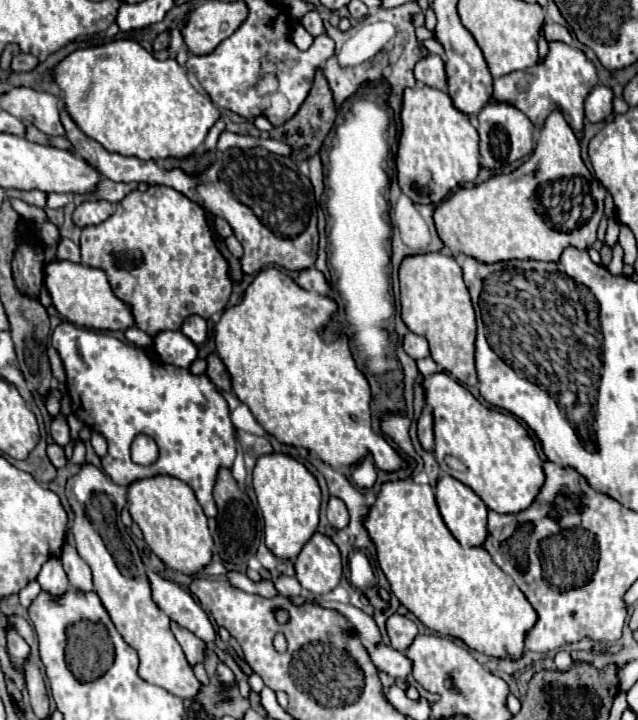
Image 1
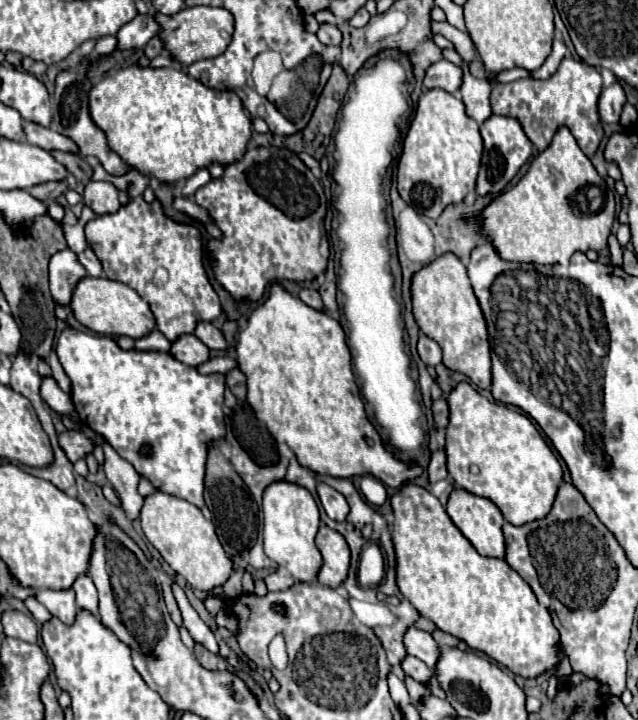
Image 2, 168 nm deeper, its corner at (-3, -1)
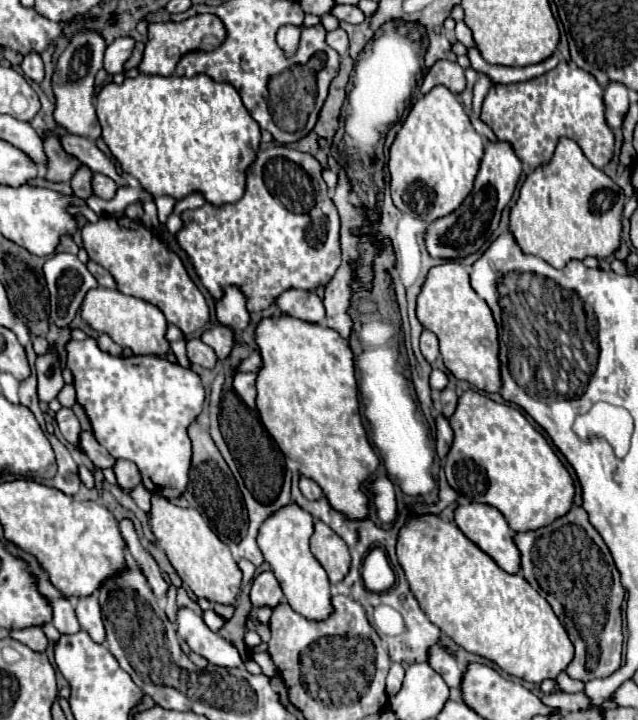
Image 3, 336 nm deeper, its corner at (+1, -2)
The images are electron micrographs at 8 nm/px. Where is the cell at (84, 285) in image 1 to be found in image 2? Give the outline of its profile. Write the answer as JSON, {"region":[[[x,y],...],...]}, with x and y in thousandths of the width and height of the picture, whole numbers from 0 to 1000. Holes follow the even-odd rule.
{"region":[[[135,383],[122,392],[113,411],[113,433],[125,450],[163,467],[204,467],[207,472],[216,472],[223,467],[232,467],[245,456],[245,442],[235,425],[210,403],[163,383]]]}

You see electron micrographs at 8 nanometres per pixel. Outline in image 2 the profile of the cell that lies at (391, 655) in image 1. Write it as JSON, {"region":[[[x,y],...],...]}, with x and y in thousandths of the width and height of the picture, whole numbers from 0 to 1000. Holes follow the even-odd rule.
{"region":[[[639,911],[630,919],[630,928],[633,928],[633,936],[636,939],[646,939],[649,944],[661,947],[668,956],[671,956],[671,947],[677,944],[677,939],[680,939],[680,933],[665,919],[658,919],[652,911]]]}

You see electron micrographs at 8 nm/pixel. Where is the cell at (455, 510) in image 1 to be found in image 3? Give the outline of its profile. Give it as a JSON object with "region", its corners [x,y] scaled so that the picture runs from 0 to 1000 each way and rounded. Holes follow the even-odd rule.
{"region":[[[727,699],[718,701],[712,710],[712,724],[721,732],[721,738],[743,754],[749,757],[762,771],[774,776],[781,788],[787,788],[793,796],[812,796],[815,793],[815,768],[809,765],[809,757],[803,754],[803,738],[790,721],[790,715],[759,699]]]}

